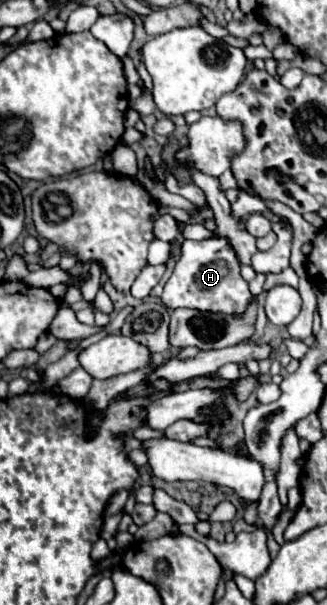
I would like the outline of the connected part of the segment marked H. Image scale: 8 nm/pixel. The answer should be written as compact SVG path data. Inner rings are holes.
M216 235L204 241L184 241L174 273L164 285L162 303L170 309L188 307L198 311L214 311L224 315L244 315L246 307L256 301L248 283L240 275L240 261L228 237Z

